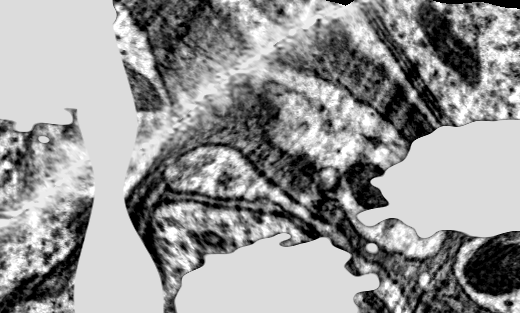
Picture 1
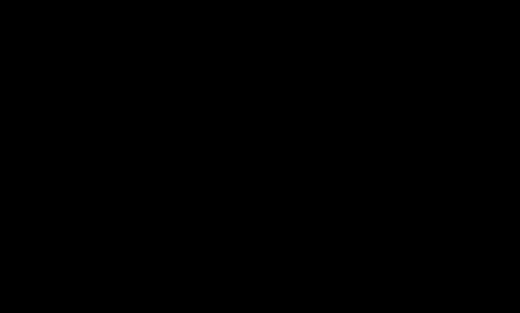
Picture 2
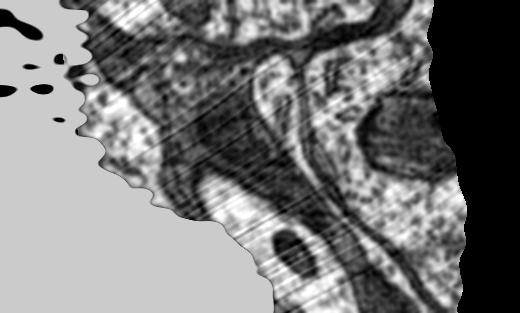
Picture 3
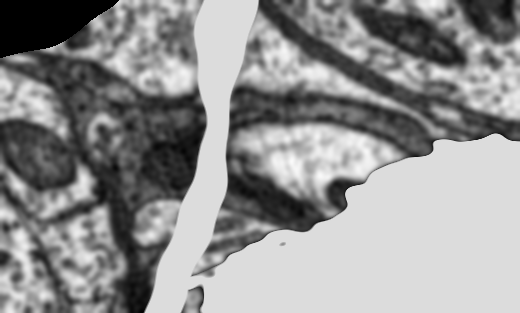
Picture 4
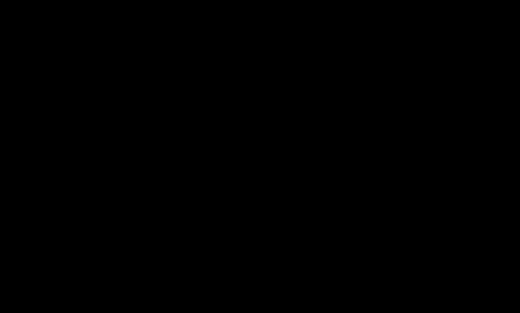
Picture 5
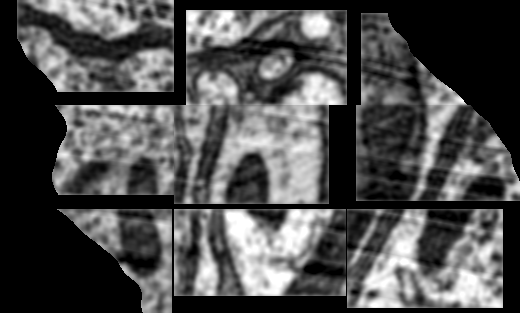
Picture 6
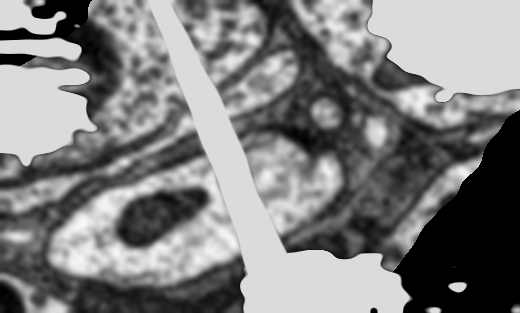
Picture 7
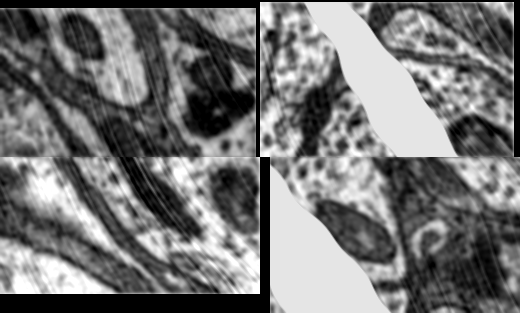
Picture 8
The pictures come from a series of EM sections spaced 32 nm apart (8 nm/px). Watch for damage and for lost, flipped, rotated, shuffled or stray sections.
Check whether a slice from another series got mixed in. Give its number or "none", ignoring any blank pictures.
none

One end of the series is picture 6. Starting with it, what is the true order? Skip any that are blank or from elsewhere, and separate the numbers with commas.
6, 7, 1, 8, 4, 3

